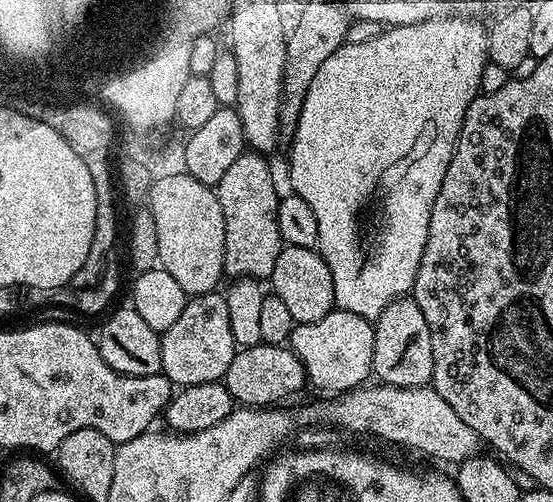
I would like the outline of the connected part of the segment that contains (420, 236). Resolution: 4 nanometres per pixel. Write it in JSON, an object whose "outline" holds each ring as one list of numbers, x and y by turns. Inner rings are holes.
{"outline":[[476,18,466,20,435,20,422,22,414,26,388,28,381,36,373,40,360,40,357,44,345,42,338,51,330,54,322,66,318,66,318,74,314,74,314,82,310,82,310,90,306,90,306,102,302,102,302,114,296,123,296,132,291,138,292,157,289,158,288,180,292,183,291,191,306,202,310,202,310,210,314,210,314,218,318,218,318,242,316,248,320,256,330,266,330,278,334,278,334,298,336,307,350,310,350,314,358,314,367,320,376,321,390,306,390,302,411,293,414,278,418,274,418,266,422,262,422,250,426,250,426,238,430,226,430,214,434,206,434,198,438,198,438,190,442,190,442,178,446,178,446,170,450,166,450,158,456,149,456,139,462,130,462,122,470,102,481,95,480,75,484,72,484,64,489,63,488,33,485,25]]}

